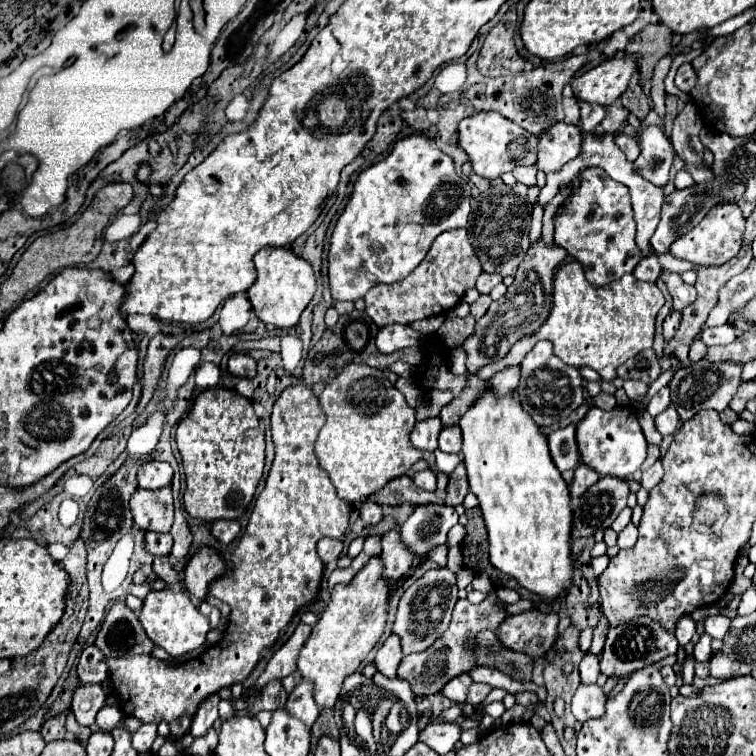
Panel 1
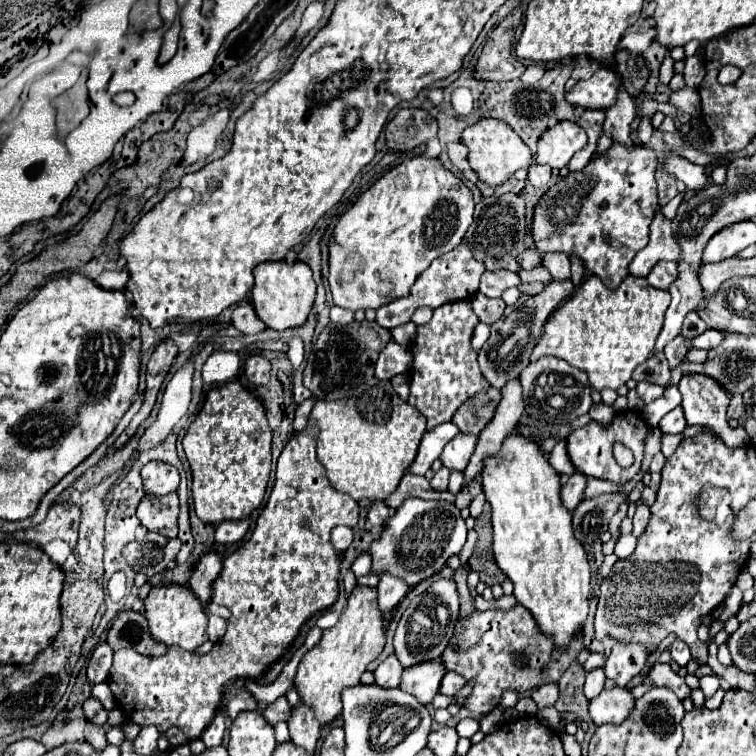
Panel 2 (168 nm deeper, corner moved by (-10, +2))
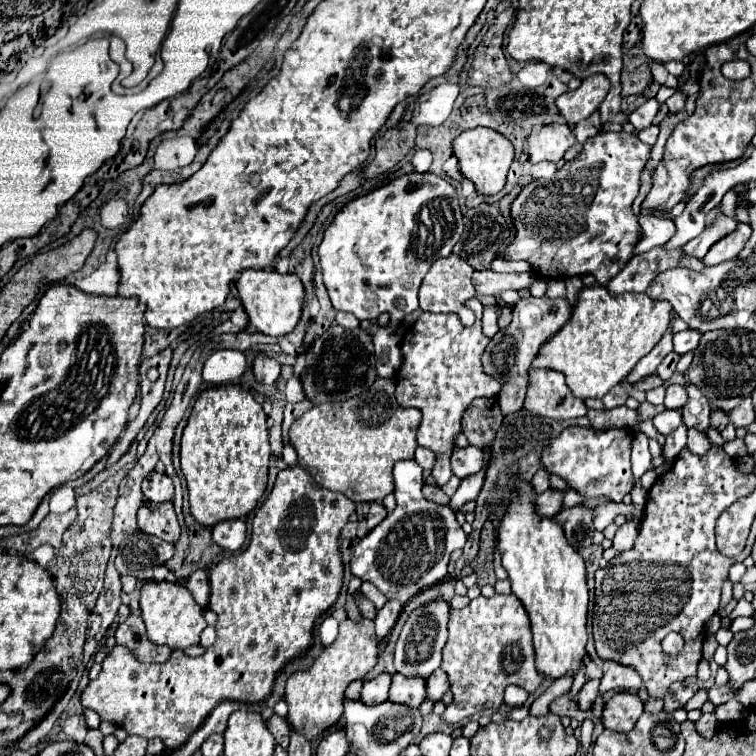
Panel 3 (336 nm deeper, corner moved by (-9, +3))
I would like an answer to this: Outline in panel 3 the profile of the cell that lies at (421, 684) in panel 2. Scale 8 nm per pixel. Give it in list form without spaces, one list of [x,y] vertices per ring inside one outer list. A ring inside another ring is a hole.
[[[394,674],[388,700],[410,708],[418,708],[426,700],[426,684],[422,678],[406,678],[402,674]]]

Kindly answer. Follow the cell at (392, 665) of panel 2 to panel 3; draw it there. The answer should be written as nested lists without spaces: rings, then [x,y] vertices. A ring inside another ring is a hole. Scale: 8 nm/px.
[[[380,674],[374,680],[366,680],[360,692],[360,700],[366,704],[378,704],[388,700],[388,688],[390,688],[390,674]]]

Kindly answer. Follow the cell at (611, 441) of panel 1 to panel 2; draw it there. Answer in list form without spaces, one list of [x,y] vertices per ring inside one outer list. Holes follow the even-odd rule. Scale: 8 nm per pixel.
[[[623,411],[623,413],[617,413],[609,425],[601,425],[597,421],[591,421],[589,425],[585,427],[579,427],[575,429],[569,437],[567,437],[567,451],[569,451],[569,457],[573,461],[573,465],[577,467],[579,473],[587,475],[587,477],[597,477],[597,479],[607,479],[607,481],[613,481],[613,483],[625,483],[629,481],[641,467],[641,461],[643,461],[643,453],[645,453],[645,439],[647,439],[647,433],[649,433],[649,427],[643,419],[643,415],[639,411]],[[615,443],[621,443],[625,445],[627,449],[631,449],[635,461],[631,467],[619,467],[615,457],[613,457],[613,445]]]

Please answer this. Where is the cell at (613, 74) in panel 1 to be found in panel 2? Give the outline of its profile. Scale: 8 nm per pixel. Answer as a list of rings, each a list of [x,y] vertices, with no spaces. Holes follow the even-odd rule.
[[[609,67],[597,69],[589,79],[577,81],[567,93],[567,101],[583,109],[609,109],[619,95],[621,77]]]

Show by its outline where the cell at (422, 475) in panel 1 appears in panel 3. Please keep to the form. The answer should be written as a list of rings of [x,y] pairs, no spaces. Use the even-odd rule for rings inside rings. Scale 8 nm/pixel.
[[[470,298],[466,306],[476,314],[472,326],[464,326],[458,314],[432,314],[422,312],[418,322],[414,322],[402,336],[402,366],[396,374],[396,400],[402,408],[418,408],[422,412],[422,422],[417,430],[419,446],[434,450],[436,464],[432,476],[436,484],[442,486],[450,480],[450,454],[456,448],[456,434],[462,432],[462,414],[470,402],[478,396],[496,398],[502,388],[502,380],[488,376],[482,370],[480,356],[488,346],[490,338],[482,334],[482,304]]]

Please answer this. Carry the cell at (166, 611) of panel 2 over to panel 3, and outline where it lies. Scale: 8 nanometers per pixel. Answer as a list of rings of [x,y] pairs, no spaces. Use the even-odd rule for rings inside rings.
[[[144,582],[140,588],[140,610],[150,642],[172,650],[196,646],[200,642],[200,632],[206,628],[204,610],[194,602],[188,588],[178,582]]]

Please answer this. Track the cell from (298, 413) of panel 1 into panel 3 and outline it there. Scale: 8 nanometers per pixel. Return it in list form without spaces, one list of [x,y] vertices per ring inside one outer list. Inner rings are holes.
[[[292,466],[292,468],[284,468],[278,478],[276,478],[276,484],[270,492],[270,496],[262,502],[262,506],[256,510],[256,516],[254,516],[254,522],[252,522],[252,540],[250,540],[250,546],[240,554],[240,556],[230,556],[230,558],[224,558],[216,564],[214,570],[210,570],[210,602],[208,602],[208,608],[218,616],[218,622],[216,622],[216,642],[212,644],[212,648],[208,648],[202,656],[198,658],[190,658],[186,656],[182,650],[174,650],[170,660],[164,662],[164,664],[144,664],[144,662],[138,662],[134,660],[132,652],[124,646],[114,646],[114,650],[106,656],[106,660],[102,662],[102,672],[98,674],[96,680],[90,680],[88,686],[84,688],[80,700],[82,700],[82,706],[84,708],[90,708],[94,712],[98,712],[100,720],[106,720],[106,722],[112,722],[120,728],[124,728],[128,734],[136,734],[136,736],[142,736],[142,738],[160,738],[164,742],[164,746],[168,750],[176,750],[180,748],[190,734],[194,734],[202,724],[204,720],[208,718],[208,714],[224,700],[236,700],[236,702],[262,702],[270,696],[272,688],[274,688],[274,680],[276,676],[280,674],[280,670],[294,658],[300,658],[308,652],[308,648],[312,646],[312,630],[314,630],[314,622],[318,620],[318,616],[322,616],[326,610],[330,610],[334,606],[334,602],[338,600],[338,594],[340,594],[340,588],[342,588],[342,574],[344,574],[344,564],[342,564],[342,558],[340,558],[340,550],[338,550],[338,540],[340,540],[340,530],[342,526],[348,522],[350,514],[354,512],[354,502],[348,500],[344,494],[338,494],[338,492],[330,492],[322,486],[318,486],[314,482],[314,478],[310,478],[310,472],[304,470],[302,466]]]

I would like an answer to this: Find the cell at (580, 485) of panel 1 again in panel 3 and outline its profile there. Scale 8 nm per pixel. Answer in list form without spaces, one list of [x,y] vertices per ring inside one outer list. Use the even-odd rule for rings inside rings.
[[[546,490],[544,494],[538,494],[534,498],[534,504],[538,508],[538,514],[544,518],[552,518],[556,512],[560,512],[562,508],[562,492],[556,490]]]

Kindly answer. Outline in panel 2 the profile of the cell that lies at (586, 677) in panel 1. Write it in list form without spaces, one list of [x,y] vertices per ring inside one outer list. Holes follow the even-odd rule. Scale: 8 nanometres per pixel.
[[[603,669],[589,671],[587,679],[585,679],[585,697],[587,699],[597,697],[603,691],[603,685],[605,685],[605,671]]]

